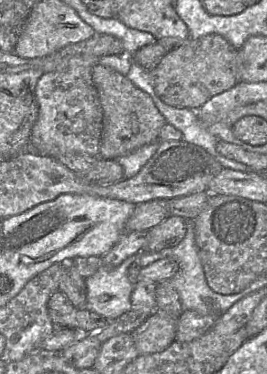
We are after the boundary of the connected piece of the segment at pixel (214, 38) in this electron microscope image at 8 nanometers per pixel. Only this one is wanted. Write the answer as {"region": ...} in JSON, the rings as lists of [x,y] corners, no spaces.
{"region":[[[218,34],[189,38],[171,49],[153,70],[149,70],[150,82],[164,103],[197,111],[210,98],[237,83],[238,51]]]}

